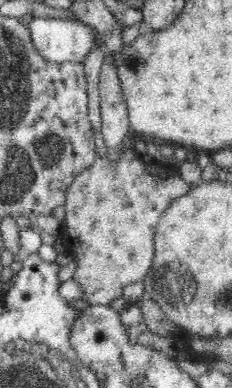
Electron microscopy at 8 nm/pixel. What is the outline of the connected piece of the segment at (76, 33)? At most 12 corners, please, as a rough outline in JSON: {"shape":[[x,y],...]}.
{"shape":[[34,17],[51,63],[82,64],[100,32],[80,19]]}

